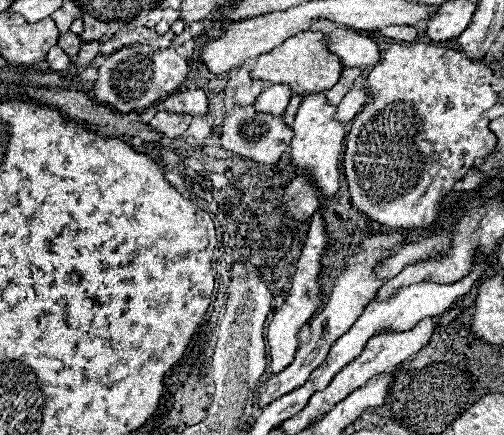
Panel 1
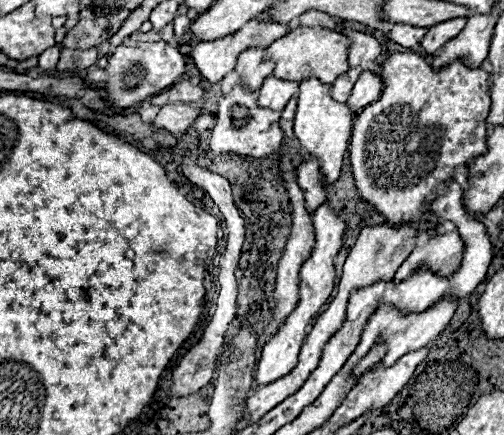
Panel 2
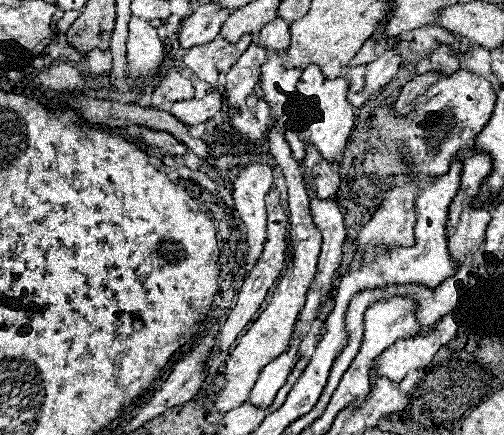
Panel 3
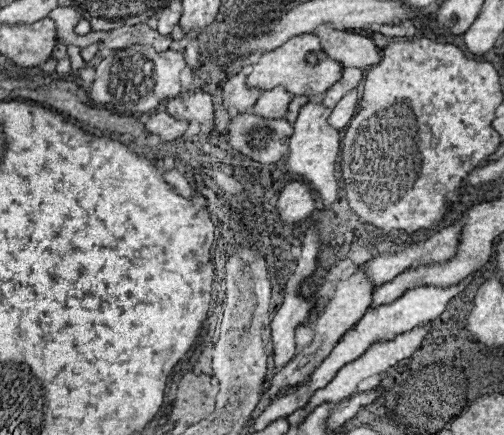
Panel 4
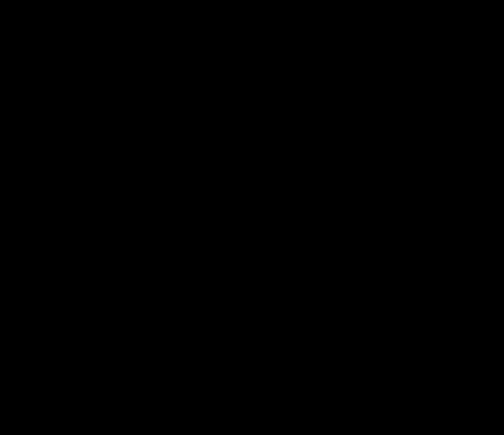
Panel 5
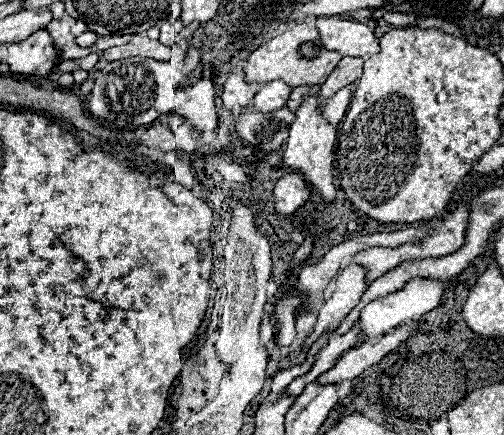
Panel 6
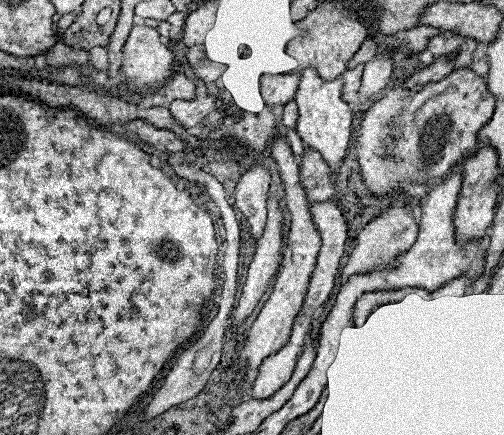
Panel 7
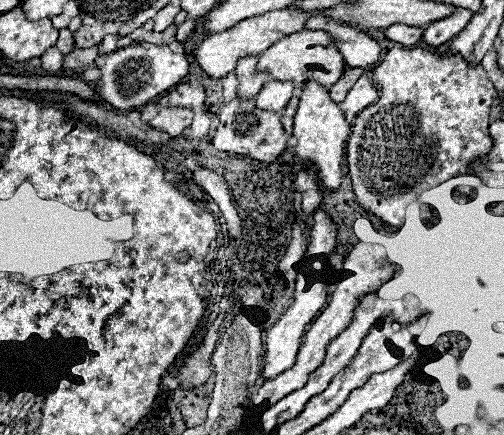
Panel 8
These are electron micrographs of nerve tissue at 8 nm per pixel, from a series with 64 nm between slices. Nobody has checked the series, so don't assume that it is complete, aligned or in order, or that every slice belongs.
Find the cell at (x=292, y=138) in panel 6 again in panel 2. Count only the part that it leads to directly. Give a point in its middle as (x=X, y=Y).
(x=324, y=126)

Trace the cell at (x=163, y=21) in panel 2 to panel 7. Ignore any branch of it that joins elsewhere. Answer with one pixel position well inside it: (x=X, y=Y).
(x=159, y=8)

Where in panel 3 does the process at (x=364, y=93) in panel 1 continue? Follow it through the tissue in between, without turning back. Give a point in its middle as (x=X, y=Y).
(x=379, y=73)

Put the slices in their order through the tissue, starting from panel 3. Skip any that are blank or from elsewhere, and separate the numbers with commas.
3, 7, 2, 8, 1, 4, 6

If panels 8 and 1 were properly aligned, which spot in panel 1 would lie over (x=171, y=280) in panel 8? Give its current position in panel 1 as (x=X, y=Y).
(x=171, y=280)

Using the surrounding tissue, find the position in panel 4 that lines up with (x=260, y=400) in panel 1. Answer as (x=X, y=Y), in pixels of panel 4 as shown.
(x=260, y=400)

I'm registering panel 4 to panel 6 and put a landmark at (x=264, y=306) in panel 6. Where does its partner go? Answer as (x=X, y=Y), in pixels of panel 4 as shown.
(x=264, y=317)

